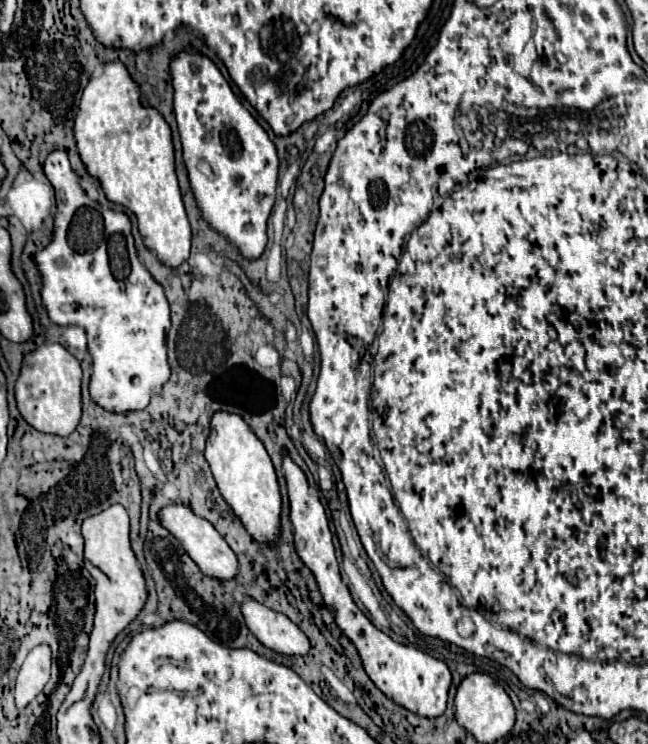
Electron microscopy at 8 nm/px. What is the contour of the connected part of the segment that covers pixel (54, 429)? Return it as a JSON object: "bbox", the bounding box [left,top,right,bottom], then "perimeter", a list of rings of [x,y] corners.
{"bbox":[16,344,82,436],"perimeter":[[[42,344],[38,350],[34,350],[32,354],[26,354],[24,364],[22,364],[22,372],[16,380],[16,404],[20,414],[24,416],[24,420],[34,426],[40,432],[46,434],[54,434],[54,436],[70,436],[82,416],[82,368],[80,362],[62,346],[62,344]]]}

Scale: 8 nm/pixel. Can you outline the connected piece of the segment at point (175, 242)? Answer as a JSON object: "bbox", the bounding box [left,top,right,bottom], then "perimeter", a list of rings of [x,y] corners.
{"bbox":[74,60,190,266],"perimeter":[[[114,60],[102,66],[102,76],[92,76],[80,98],[80,112],[74,122],[74,136],[78,144],[80,158],[88,172],[96,176],[108,196],[108,200],[130,208],[138,216],[138,228],[144,236],[144,244],[158,254],[158,258],[168,266],[182,264],[190,254],[190,224],[184,212],[176,172],[174,172],[174,146],[170,136],[170,126],[158,110],[152,110],[140,98],[136,90],[136,80],[128,74],[124,62]]]}

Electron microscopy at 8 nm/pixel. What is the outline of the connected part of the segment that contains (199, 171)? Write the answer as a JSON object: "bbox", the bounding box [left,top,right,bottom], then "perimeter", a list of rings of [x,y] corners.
{"bbox":[172,48,278,258],"perimeter":[[[184,48],[172,54],[172,86],[174,86],[174,112],[184,148],[184,162],[190,176],[190,186],[208,224],[224,234],[234,246],[240,248],[242,256],[258,258],[266,248],[266,220],[276,198],[276,176],[278,156],[276,146],[268,138],[266,130],[254,120],[254,116],[240,104],[232,92],[228,80],[222,76],[218,66],[192,48]]]}

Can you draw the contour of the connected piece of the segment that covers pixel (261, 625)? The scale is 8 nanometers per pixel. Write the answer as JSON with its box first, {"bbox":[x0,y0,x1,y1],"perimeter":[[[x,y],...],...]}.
{"bbox":[242,598,310,656],"perimeter":[[[252,598],[242,600],[242,612],[252,634],[270,650],[286,656],[306,656],[310,650],[308,636],[284,614],[274,612]]]}

